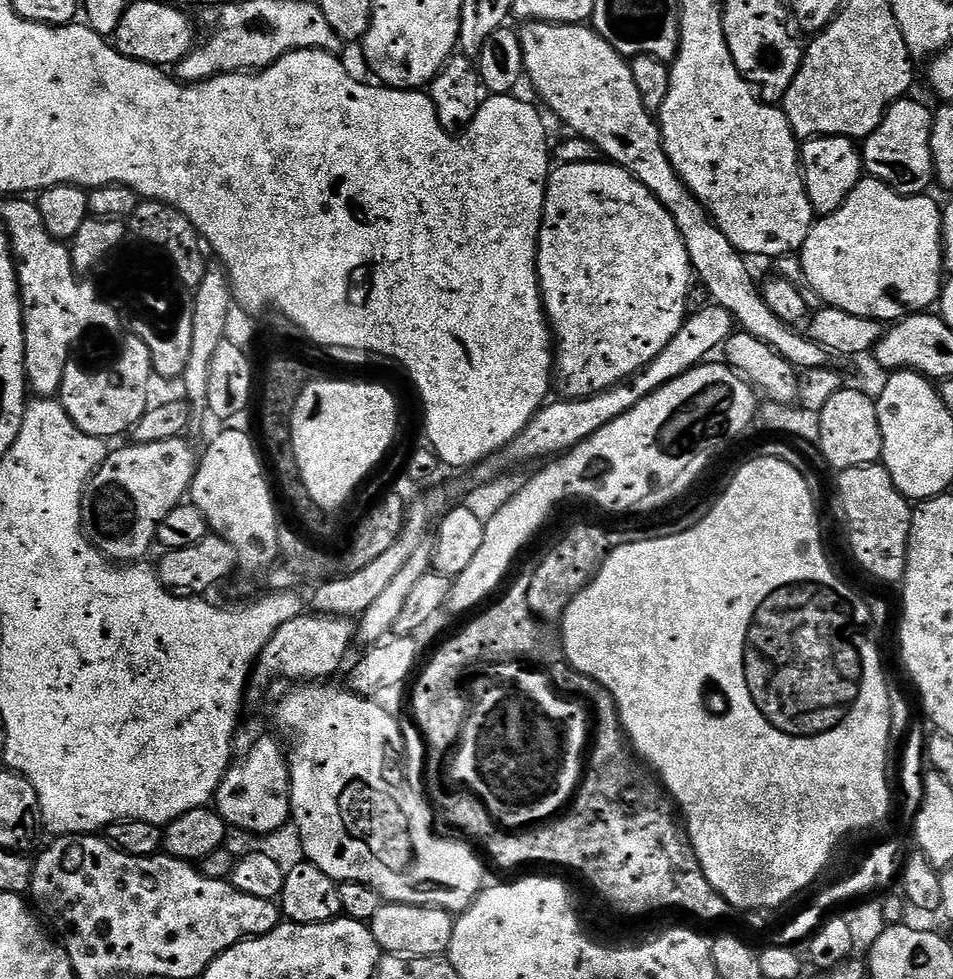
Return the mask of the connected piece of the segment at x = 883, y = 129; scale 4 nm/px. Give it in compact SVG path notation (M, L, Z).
M913 98L895 100L884 113L882 122L872 131L862 144L862 159L865 173L873 180L882 181L886 187L894 189L899 196L923 196L934 184L932 166L933 109L919 104Z

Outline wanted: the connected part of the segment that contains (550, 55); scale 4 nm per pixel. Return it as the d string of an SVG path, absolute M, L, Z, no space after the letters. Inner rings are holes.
M528 22L521 28L524 29L519 29L518 35L526 80L544 99L543 107L548 107L569 128L569 133L593 143L604 158L625 168L658 198L658 202L662 202L670 218L674 218L682 242L686 242L695 279L699 283L701 280L712 295L711 303L729 312L743 331L771 346L782 358L789 360L793 368L825 367L830 353L803 331L795 332L797 329L793 325L779 320L769 310L761 285L758 280L756 284L748 269L749 261L722 234L674 170L660 138L659 123L653 113L646 110L642 94L638 94L631 63L591 26Z

